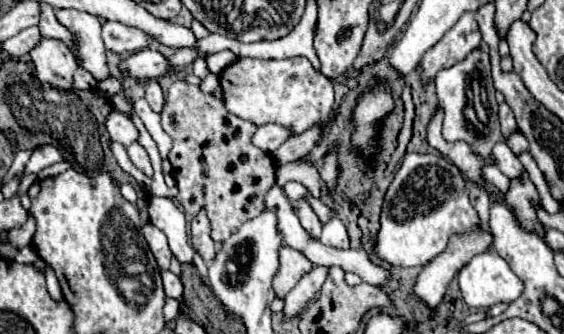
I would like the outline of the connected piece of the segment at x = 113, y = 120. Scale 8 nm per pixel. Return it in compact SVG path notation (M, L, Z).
M114 110L110 112L110 116L108 116L108 120L106 120L106 128L108 128L108 132L110 132L110 138L112 138L114 142L124 144L124 146L130 146L130 144L136 142L138 136L140 136L140 132L138 132L138 128L134 126L134 122L132 122L126 114L114 112Z

